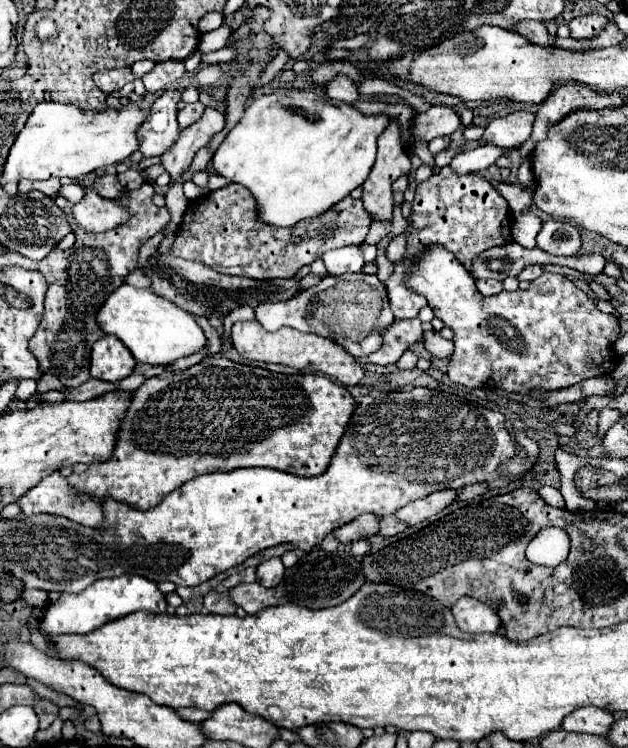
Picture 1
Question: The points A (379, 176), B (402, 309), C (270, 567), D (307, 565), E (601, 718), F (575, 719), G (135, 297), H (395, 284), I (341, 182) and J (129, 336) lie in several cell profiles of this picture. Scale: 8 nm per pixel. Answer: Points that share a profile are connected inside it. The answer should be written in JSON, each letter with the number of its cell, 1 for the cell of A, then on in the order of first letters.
{"A":1,"B":2,"C":3,"D":4,"E":5,"F":5,"G":6,"H":2,"I":7,"J":6}

